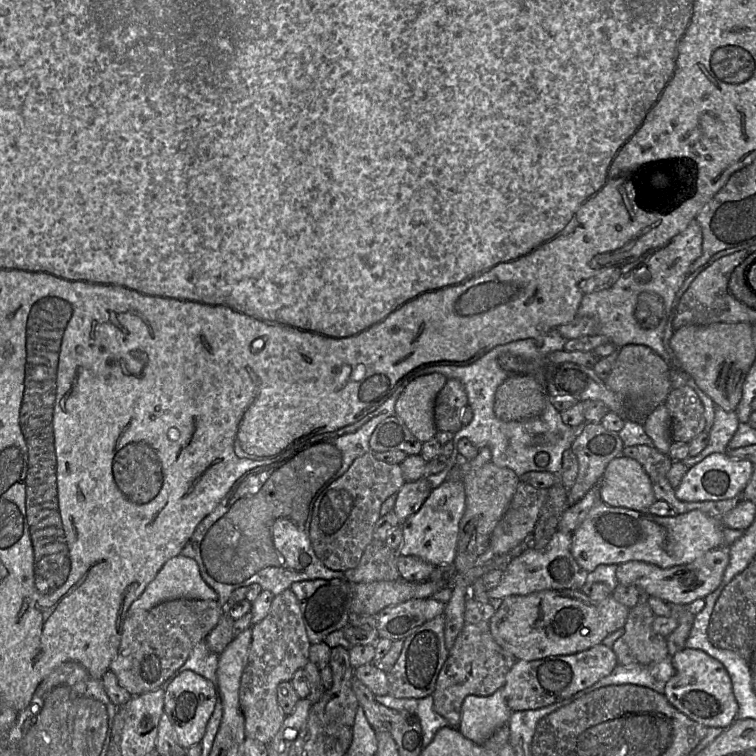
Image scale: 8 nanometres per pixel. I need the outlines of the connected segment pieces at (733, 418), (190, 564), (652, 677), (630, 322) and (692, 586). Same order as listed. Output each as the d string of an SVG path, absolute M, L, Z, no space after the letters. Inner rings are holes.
M716 406L714 423L709 432L708 445L698 455L688 457L682 462L687 468L690 468L710 454L727 452L728 444L736 433L739 423L736 411L727 412L721 407Z
M177 555L169 559L129 607L127 616L176 599L214 601L217 594L202 579L196 562Z
M668 658L656 665L618 664L610 675L601 679L594 685L586 688L574 696L563 700L563 706L571 704L585 695L605 686L634 684L648 687L660 694L664 694L665 685L675 674L675 668Z
M693 219L687 228L663 246L649 250L638 259L621 267L618 280L609 288L584 294L578 309L578 317L589 317L596 322L597 332L608 337L616 347L636 344L653 349L669 365L670 357L663 345L665 333L674 332L673 322L676 314L672 303L677 291L689 275L692 263L701 256L703 231L697 219ZM645 291L655 292L664 302L664 314L659 324L653 329L642 328L635 319L638 296Z
M726 547L713 549L690 564L661 568L642 561L629 561L618 565L616 577L621 585L635 585L650 596L681 605L689 605L697 599L705 599L722 583L730 557Z

